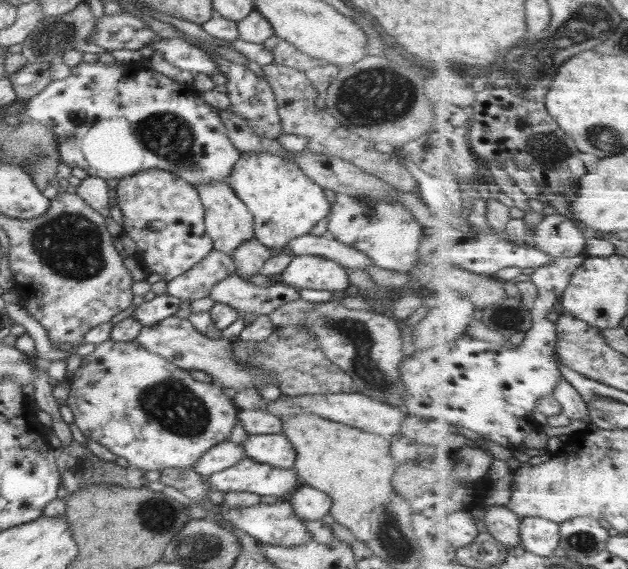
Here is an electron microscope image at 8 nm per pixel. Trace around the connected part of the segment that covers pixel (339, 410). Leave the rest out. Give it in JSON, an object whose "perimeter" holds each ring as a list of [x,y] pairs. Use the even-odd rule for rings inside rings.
{"perimeter":[[[247,388],[247,390],[235,392],[232,401],[239,409],[267,411],[267,413],[271,413],[281,418],[281,420],[289,417],[289,415],[293,415],[293,413],[317,414],[323,418],[331,419],[331,421],[343,423],[344,425],[386,438],[399,433],[401,422],[409,415],[407,412],[404,413],[401,409],[389,405],[389,403],[375,401],[373,397],[361,393],[309,394],[305,396],[283,395],[281,400],[266,401],[255,388]]]}

